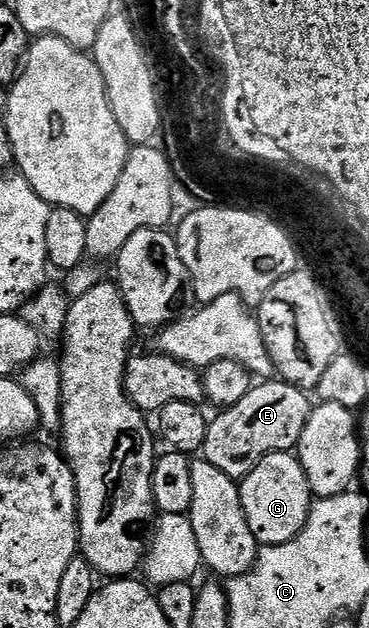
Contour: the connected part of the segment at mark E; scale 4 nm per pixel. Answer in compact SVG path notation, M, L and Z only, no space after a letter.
M284 381L258 382L241 398L236 405L231 405L216 412L217 416L209 419L207 437L203 441L201 451L203 458L215 469L223 469L227 477L243 480L263 457L280 451L293 451L297 442L303 437L303 429L307 429L309 414L314 404L302 388Z

